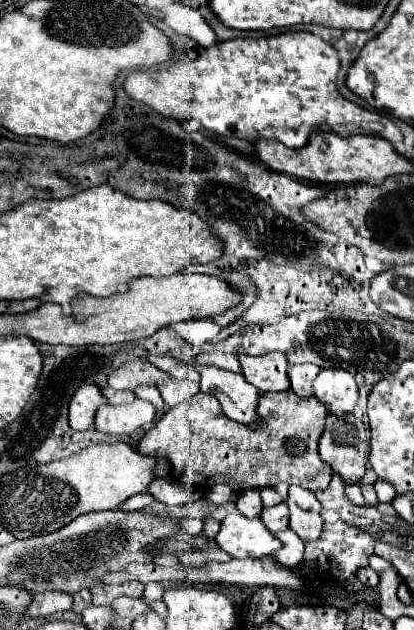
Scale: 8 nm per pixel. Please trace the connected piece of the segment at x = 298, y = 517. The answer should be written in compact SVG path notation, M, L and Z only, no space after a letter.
M290 486L288 492L288 508L290 508L290 528L306 542L318 540L322 534L322 516L320 504L314 492L306 492L300 486Z

